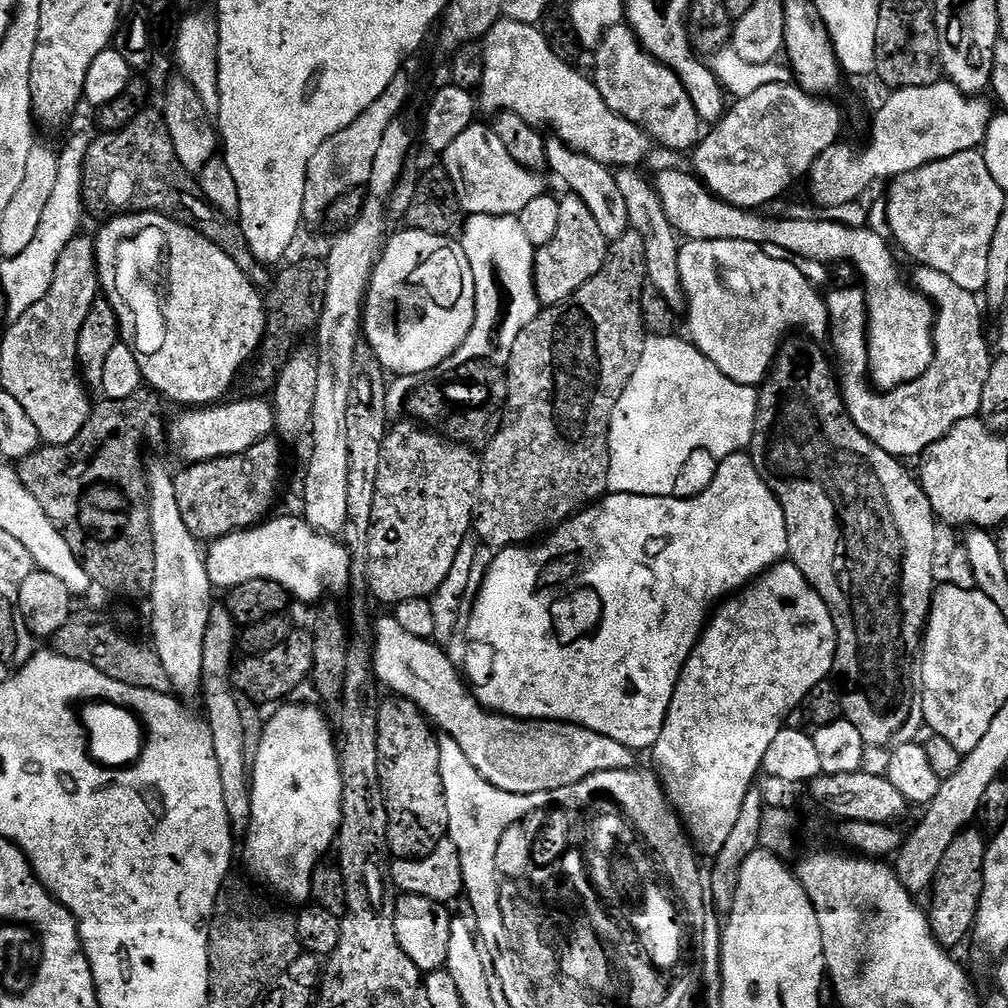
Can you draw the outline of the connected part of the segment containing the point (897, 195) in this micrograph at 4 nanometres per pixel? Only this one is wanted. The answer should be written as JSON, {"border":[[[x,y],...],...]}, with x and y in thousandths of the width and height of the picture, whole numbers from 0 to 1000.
{"border":[[[965,149],[963,151],[955,151],[954,153],[946,153],[942,157],[935,157],[931,161],[923,161],[916,163],[911,169],[900,171],[889,176],[880,184],[881,198],[879,197],[879,205],[881,208],[881,228],[884,237],[893,241],[893,246],[905,258],[910,258],[910,263],[926,266],[935,272],[938,272],[938,276],[942,276],[942,280],[950,280],[950,284],[954,284],[954,288],[962,288],[963,290],[972,292],[979,287],[980,273],[982,272],[982,240],[986,240],[986,228],[990,228],[990,216],[994,216],[994,208],[998,204],[998,191],[990,185],[990,181],[986,181],[982,168],[978,165],[978,157],[975,150]]]}

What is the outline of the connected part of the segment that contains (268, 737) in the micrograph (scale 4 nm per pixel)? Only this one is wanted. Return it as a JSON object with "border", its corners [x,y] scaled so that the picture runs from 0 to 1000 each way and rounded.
{"border":[[[290,697],[273,703],[275,706],[267,712],[254,746],[252,742],[252,757],[248,762],[250,813],[241,834],[242,853],[264,880],[291,893],[294,899],[302,899],[310,893],[310,864],[318,856],[320,849],[317,848],[332,838],[337,824],[341,777],[330,719],[329,722],[325,719],[324,712],[315,703]]]}

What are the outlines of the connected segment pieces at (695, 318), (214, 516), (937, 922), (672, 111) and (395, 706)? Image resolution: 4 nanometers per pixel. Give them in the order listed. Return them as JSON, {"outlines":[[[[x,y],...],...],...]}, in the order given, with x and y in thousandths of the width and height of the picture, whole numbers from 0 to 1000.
{"outlines":[[[[683,238],[675,242],[673,272],[683,308],[682,332],[691,347],[728,379],[757,381],[785,325],[795,325],[799,334],[810,339],[822,332],[818,295],[813,294],[793,264],[781,257],[764,256],[761,248],[748,240]]],[[[273,436],[257,437],[248,446],[215,456],[202,456],[199,460],[187,460],[184,468],[175,468],[173,488],[176,490],[178,509],[188,530],[198,538],[209,538],[217,532],[245,526],[259,519],[267,511],[274,483],[278,480],[278,444]]],[[[961,819],[952,825],[935,850],[935,859],[923,882],[925,901],[921,905],[921,914],[927,931],[936,940],[947,942],[959,929],[965,928],[968,920],[968,908],[972,902],[972,892],[976,882],[976,856],[980,846],[980,837],[975,824]]],[[[616,22],[603,29],[591,45],[589,55],[591,55],[589,82],[607,111],[613,112],[627,123],[632,123],[650,142],[652,139],[655,147],[667,147],[677,152],[689,148],[696,135],[696,130],[694,131],[696,120],[688,109],[688,101],[685,101],[685,93],[681,93],[677,81],[660,63],[655,63],[636,48],[635,41],[631,39],[622,23]]],[[[400,692],[387,693],[389,694],[384,695],[382,693],[375,704],[375,772],[377,773],[377,779],[379,780],[379,792],[383,796],[383,804],[385,805],[385,844],[395,853],[415,853],[418,849],[427,848],[427,846],[435,839],[435,835],[441,832],[444,823],[443,802],[440,799],[438,771],[436,768],[435,730],[425,711],[418,706],[411,695],[402,694]]]]}

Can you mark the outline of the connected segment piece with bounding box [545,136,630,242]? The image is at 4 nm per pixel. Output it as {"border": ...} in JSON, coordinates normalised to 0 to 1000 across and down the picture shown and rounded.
{"border":[[[551,135],[541,140],[543,149],[543,166],[547,168],[564,187],[568,193],[577,196],[582,206],[589,213],[593,223],[594,231],[601,235],[604,240],[612,238],[624,229],[623,208],[613,183],[611,183],[610,172],[599,163],[593,162],[568,147],[560,143]]]}

